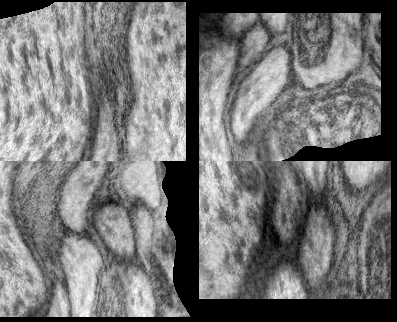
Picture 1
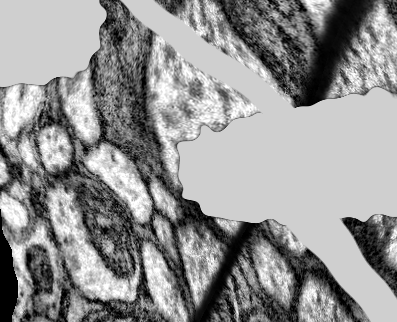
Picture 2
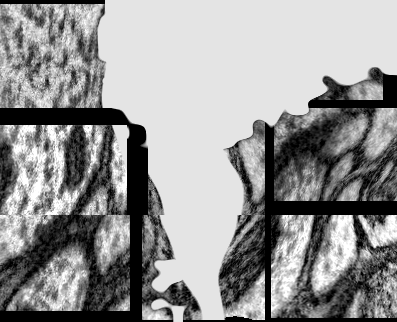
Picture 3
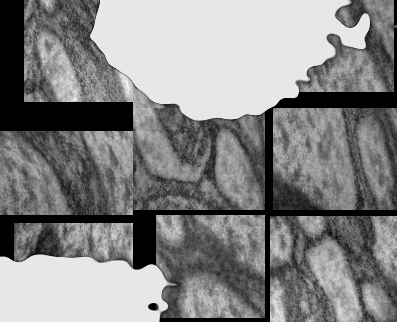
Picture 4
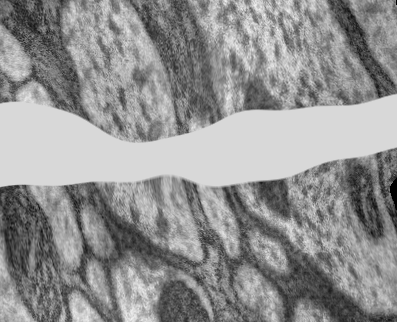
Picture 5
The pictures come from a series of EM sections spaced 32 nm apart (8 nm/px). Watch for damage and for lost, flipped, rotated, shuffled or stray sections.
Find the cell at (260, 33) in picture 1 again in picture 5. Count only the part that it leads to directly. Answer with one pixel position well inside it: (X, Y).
(96, 275)

